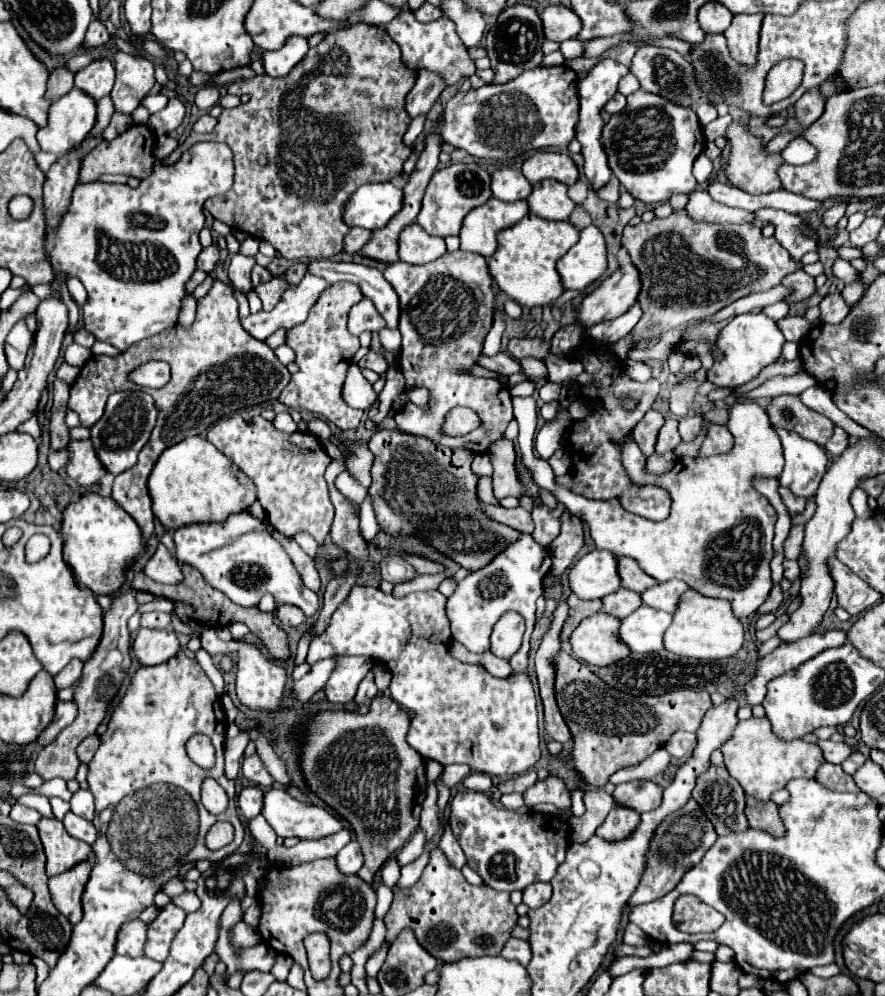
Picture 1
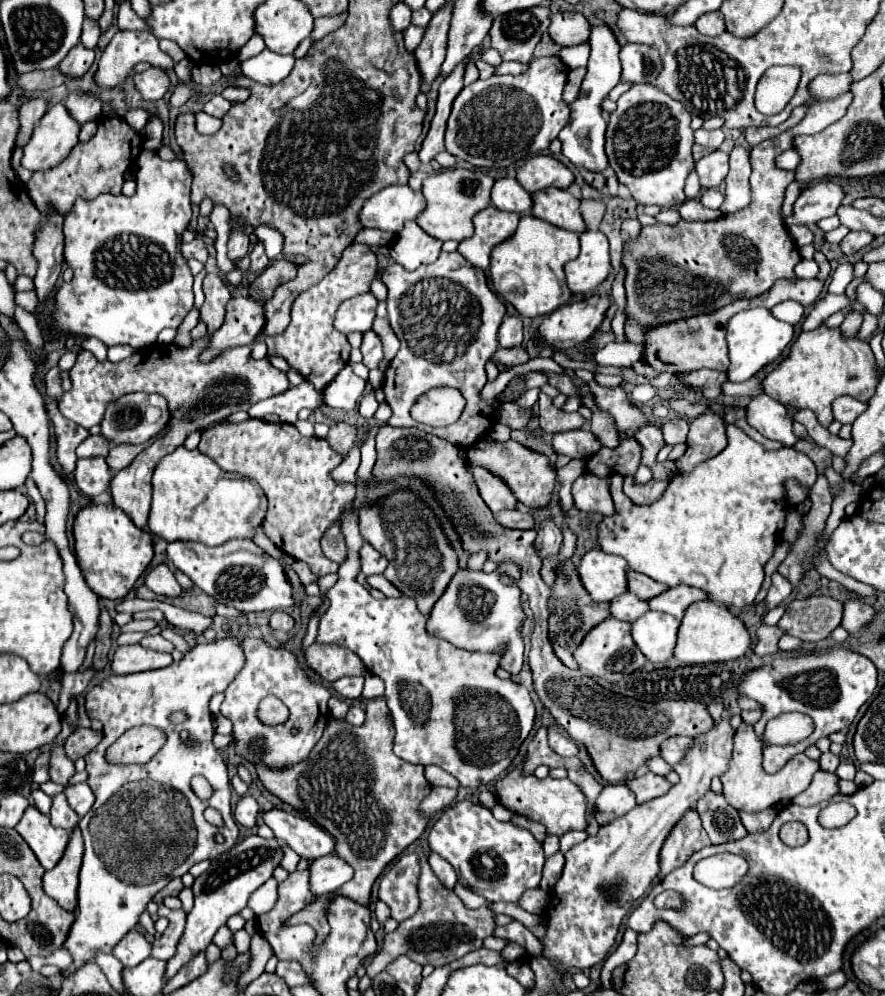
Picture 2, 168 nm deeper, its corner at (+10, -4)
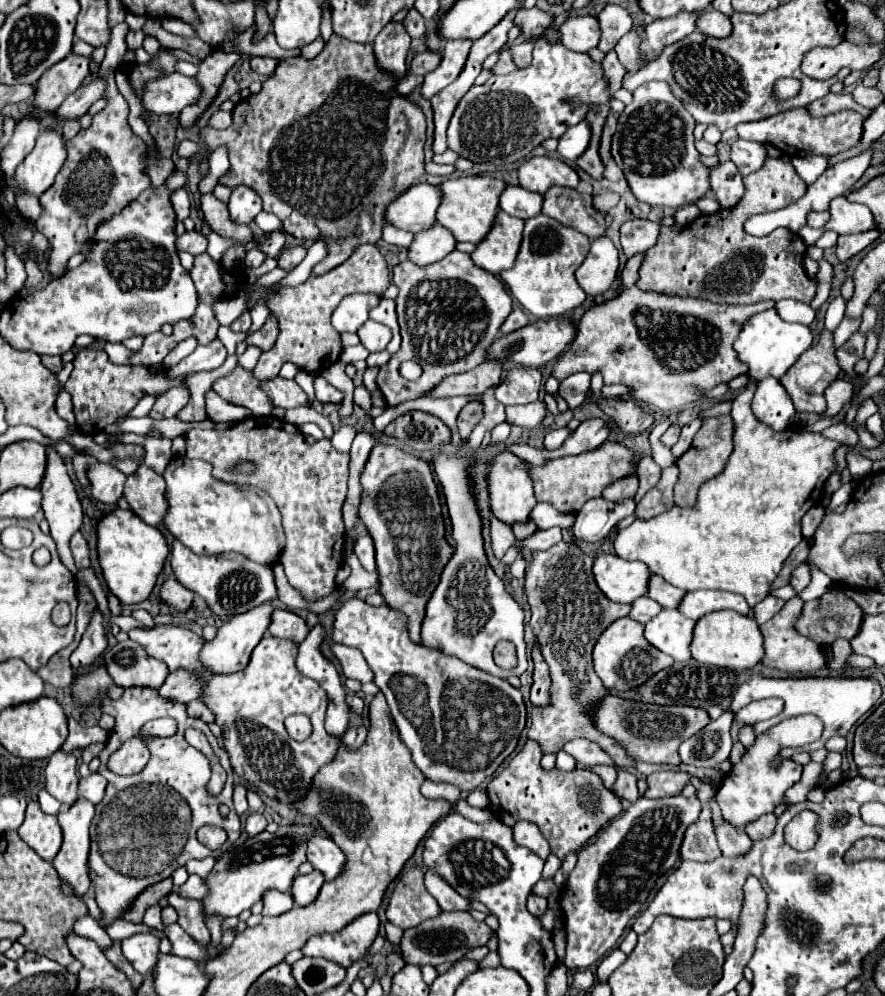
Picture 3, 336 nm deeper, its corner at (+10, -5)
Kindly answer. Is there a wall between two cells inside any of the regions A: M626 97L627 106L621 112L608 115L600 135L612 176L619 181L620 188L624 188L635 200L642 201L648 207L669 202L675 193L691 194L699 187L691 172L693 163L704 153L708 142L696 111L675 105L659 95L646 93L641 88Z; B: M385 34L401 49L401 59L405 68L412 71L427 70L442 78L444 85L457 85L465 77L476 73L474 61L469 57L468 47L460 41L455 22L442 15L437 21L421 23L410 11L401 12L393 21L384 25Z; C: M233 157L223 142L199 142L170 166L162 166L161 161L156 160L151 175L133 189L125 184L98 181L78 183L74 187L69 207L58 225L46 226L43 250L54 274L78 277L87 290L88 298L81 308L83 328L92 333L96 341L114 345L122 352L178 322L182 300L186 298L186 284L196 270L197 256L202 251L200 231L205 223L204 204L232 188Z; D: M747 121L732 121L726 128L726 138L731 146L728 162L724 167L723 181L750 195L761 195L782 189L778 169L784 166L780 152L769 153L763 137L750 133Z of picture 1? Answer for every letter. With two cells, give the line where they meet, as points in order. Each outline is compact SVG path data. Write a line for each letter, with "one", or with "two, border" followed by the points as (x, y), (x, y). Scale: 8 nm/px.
A: one
B: one
C: one
D: one

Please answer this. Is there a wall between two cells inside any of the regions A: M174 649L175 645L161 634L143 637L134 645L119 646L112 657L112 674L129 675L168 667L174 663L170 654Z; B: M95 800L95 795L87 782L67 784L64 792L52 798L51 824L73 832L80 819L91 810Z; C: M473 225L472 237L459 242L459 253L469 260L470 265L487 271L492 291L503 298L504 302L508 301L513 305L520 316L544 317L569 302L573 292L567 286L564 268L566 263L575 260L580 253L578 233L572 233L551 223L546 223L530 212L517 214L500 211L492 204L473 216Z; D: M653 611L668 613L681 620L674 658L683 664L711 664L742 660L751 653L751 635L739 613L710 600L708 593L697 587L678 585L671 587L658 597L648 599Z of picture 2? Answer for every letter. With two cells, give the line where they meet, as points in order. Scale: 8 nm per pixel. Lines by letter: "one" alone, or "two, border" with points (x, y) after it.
A: two, border (139, 643), (147, 648), (169, 653)
B: two, border (64, 791), (69, 806), (80, 818)
C: two, border (520, 214), (513, 234), (500, 242), (490, 253), (488, 270)
D: two, border (709, 600), (693, 602), (685, 610), (681, 620)

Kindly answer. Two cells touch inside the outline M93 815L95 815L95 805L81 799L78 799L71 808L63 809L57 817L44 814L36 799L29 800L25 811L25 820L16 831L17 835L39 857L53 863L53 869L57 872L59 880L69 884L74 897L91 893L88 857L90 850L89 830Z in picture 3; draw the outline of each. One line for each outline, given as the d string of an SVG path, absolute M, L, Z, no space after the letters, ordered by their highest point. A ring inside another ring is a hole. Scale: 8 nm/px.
M36 799L29 800L25 820L16 832L39 857L47 862L52 862L61 849L63 834L58 819L44 814Z
M78 799L71 808L63 809L57 815L62 829L63 840L59 853L52 860L53 869L57 872L59 880L63 880L65 884L69 884L75 895L74 897L91 893L88 857L90 850L89 830L93 815L95 815L95 805L88 801L82 801L81 799Z

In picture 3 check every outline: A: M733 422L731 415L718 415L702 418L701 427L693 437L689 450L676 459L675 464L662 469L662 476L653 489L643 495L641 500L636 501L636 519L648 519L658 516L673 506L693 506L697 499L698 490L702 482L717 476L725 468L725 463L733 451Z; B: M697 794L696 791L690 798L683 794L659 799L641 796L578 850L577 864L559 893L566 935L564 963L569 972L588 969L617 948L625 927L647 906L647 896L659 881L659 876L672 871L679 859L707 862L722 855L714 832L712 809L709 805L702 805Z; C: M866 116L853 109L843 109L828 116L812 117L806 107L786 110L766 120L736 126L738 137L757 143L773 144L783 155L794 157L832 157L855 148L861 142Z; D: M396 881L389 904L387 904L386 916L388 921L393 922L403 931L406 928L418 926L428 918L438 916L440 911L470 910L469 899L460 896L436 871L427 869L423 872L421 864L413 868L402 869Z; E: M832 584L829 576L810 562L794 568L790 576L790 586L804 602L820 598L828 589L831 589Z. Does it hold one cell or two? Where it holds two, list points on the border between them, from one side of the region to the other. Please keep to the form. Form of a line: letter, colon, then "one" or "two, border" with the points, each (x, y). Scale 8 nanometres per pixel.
A: two, border (676, 463), (675, 465), (679, 471), (673, 486), (673, 501), (676, 505)
B: two, border (702, 805), (697, 819), (682, 835), (677, 851), (677, 855), (680, 858)
C: one
D: two, border (425, 872), (423, 877), (424, 888), (441, 910)
E: two, border (808, 562), (808, 570), (811, 576), (810, 581), (798, 593)

